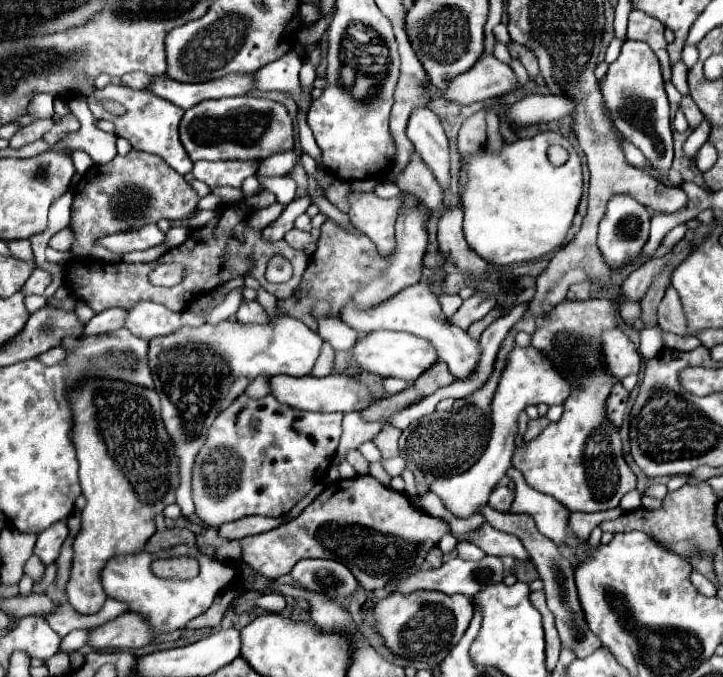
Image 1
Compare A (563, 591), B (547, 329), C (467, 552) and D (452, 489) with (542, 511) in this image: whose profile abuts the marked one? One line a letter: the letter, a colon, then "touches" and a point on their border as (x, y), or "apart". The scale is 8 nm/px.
A: touches (537, 526)
B: touches (540, 491)
C: apart
D: touches (506, 471)

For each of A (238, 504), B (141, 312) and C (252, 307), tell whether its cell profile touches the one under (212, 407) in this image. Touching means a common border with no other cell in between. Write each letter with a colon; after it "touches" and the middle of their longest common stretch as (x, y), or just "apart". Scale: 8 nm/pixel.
A: touches (201, 446)
B: touches (176, 329)
C: touches (252, 323)

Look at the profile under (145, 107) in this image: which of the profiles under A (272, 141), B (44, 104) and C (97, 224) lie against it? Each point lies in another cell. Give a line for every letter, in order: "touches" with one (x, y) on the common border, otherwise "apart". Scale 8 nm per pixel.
A: touches (181, 141)
B: apart
C: touches (160, 158)

